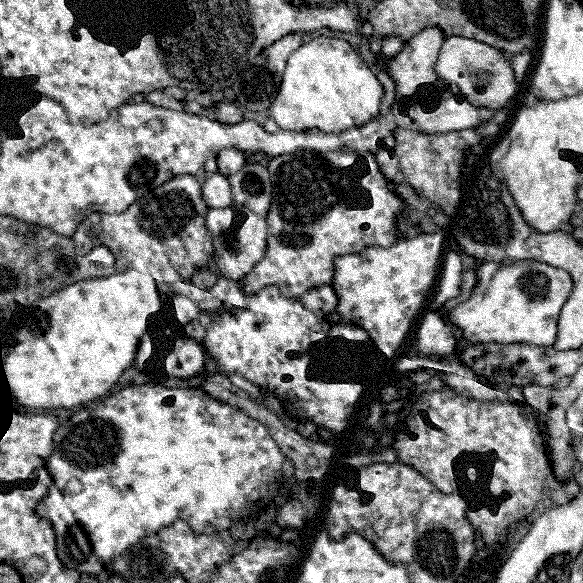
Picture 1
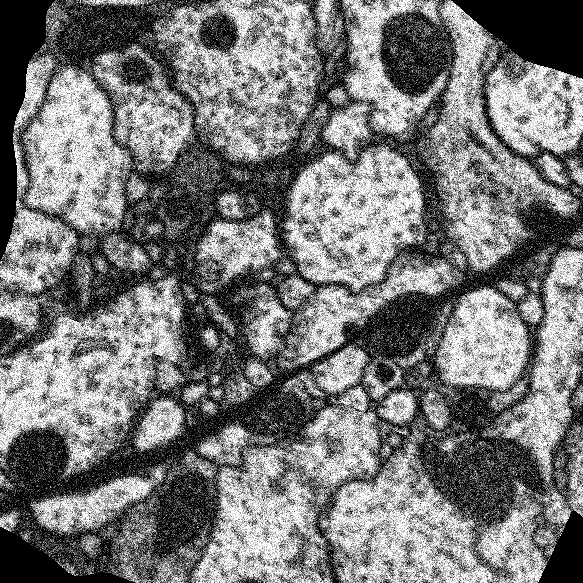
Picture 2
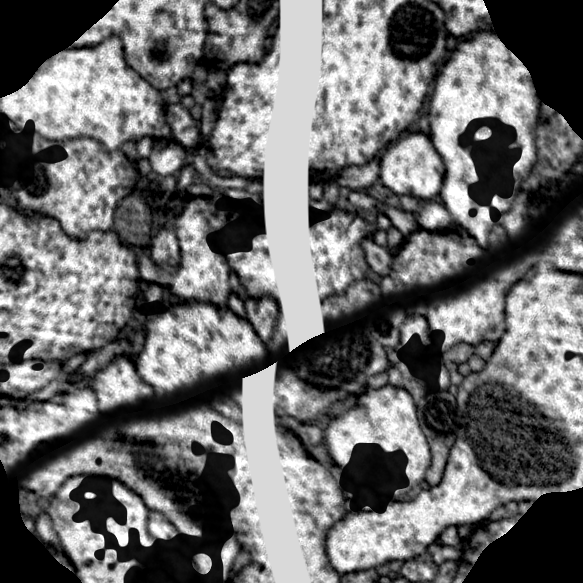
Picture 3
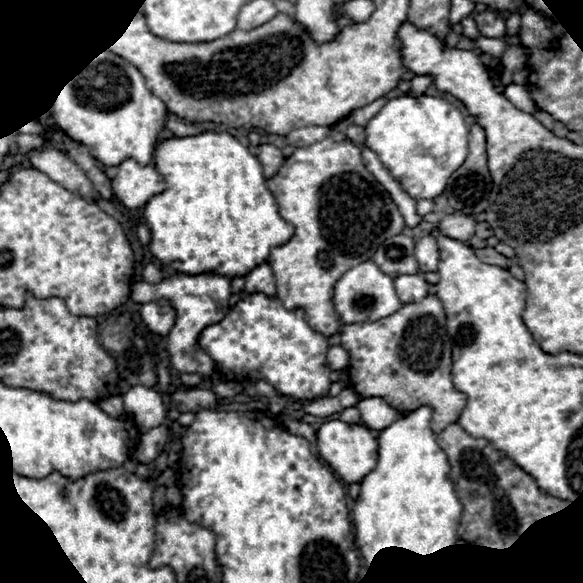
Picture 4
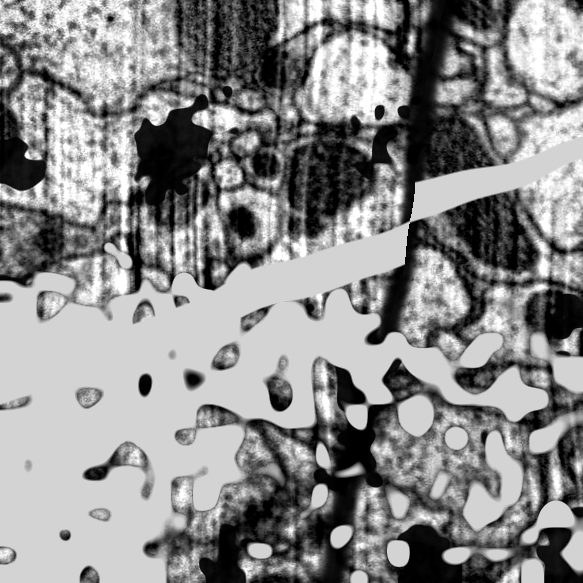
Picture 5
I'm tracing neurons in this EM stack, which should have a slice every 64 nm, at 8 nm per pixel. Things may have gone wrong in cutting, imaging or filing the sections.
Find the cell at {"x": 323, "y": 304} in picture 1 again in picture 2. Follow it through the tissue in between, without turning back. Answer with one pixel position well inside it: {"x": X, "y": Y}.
{"x": 294, "y": 289}

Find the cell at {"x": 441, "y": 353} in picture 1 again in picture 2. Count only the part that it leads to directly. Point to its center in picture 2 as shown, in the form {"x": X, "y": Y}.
{"x": 346, "y": 128}

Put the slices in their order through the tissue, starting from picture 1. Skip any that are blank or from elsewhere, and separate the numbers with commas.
1, 5, 4, 3, 2

